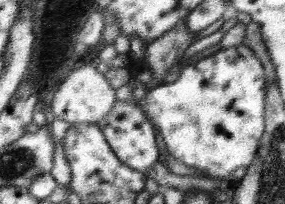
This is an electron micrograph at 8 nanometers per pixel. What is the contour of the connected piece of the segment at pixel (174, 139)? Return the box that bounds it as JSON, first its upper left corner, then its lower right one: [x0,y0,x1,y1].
[137,44,266,183]

